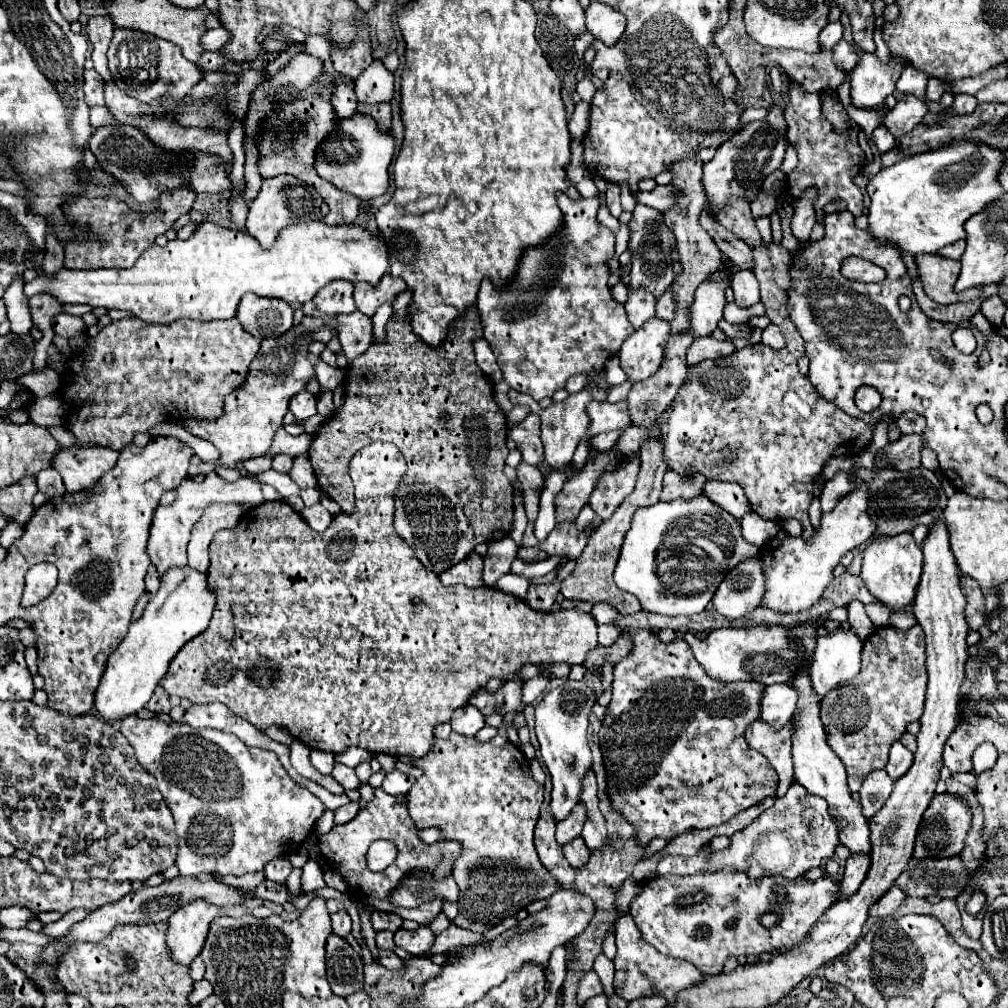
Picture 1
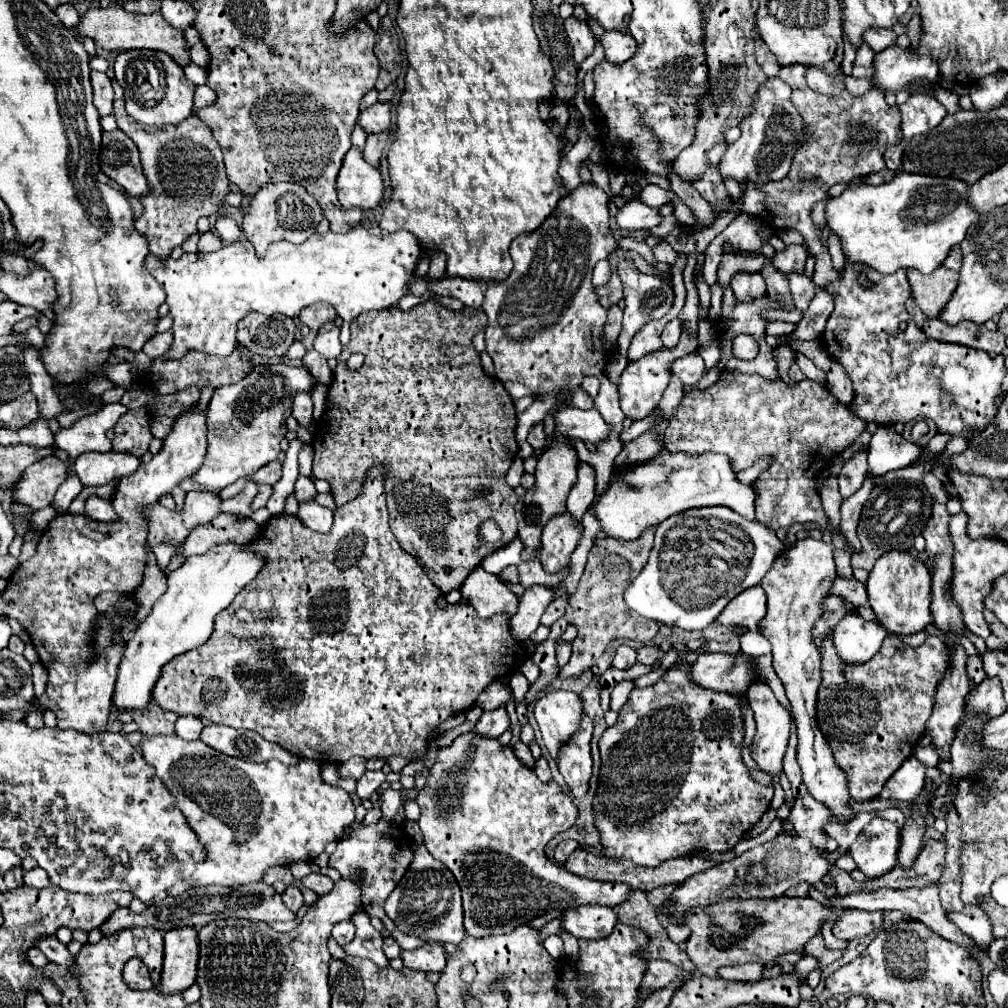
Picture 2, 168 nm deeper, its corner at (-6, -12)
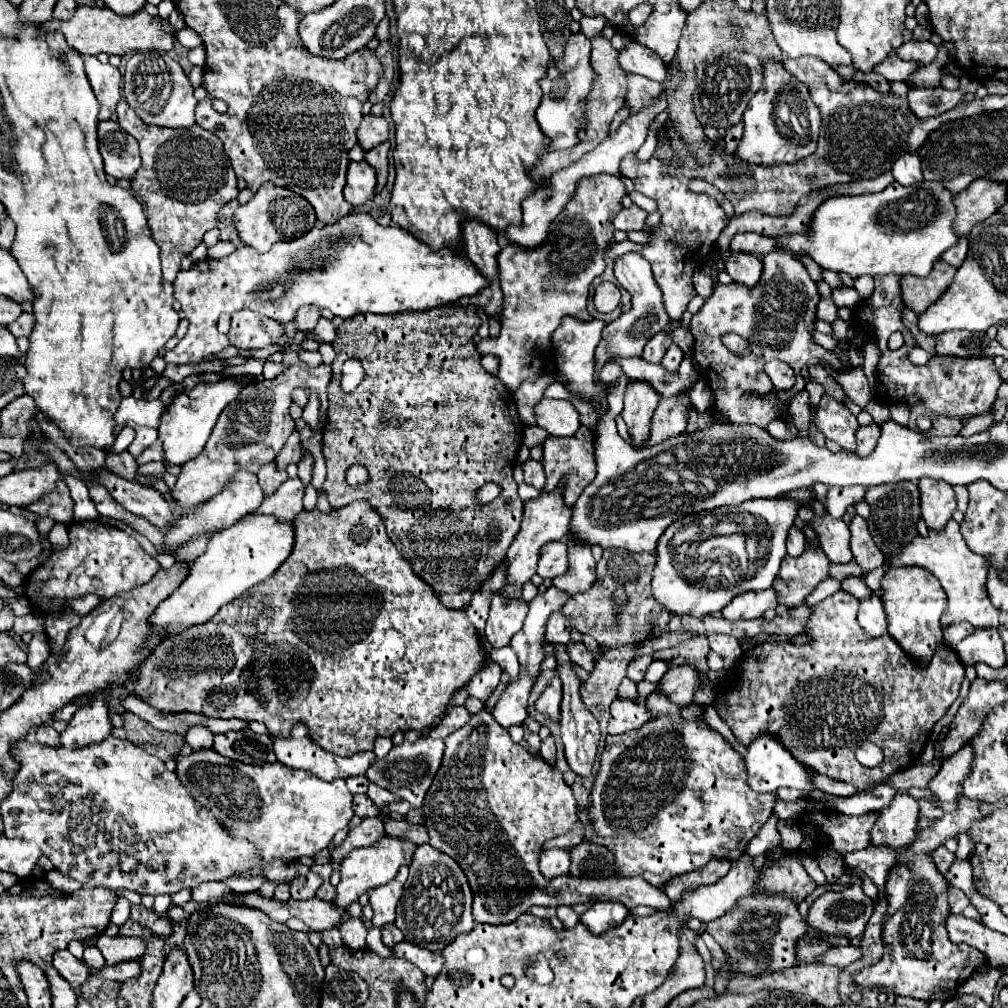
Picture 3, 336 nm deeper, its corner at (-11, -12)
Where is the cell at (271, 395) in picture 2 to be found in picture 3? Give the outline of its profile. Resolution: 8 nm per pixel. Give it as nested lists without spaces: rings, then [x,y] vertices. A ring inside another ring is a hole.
[[[296,364],[272,380],[260,380],[258,384],[244,386],[238,392],[238,398],[222,410],[200,456],[188,460],[182,466],[178,482],[172,490],[172,496],[178,500],[178,504],[184,508],[204,504],[204,500],[216,496],[216,492],[220,492],[220,488],[224,488],[228,480],[232,480],[238,468],[258,474],[264,464],[270,464],[276,458],[294,430],[294,420],[288,410],[292,404],[292,392],[296,388],[314,390],[320,402],[328,402],[326,388],[330,384],[330,378],[332,372],[328,364],[320,364],[316,368]]]

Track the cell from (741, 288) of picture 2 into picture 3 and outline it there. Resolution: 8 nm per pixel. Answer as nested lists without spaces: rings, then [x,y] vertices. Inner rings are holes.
[[[730,254],[726,262],[726,272],[734,282],[754,288],[762,276],[762,260],[754,254]]]

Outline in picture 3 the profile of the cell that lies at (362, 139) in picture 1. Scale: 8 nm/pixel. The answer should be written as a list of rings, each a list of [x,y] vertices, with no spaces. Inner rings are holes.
[[[350,162],[348,166],[348,182],[344,188],[344,198],[352,206],[362,206],[372,200],[376,192],[376,174],[374,170],[362,162]]]

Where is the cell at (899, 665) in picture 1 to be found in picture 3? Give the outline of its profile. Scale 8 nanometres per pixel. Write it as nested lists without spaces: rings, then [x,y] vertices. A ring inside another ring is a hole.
[[[838,590],[834,596],[814,606],[814,614],[808,624],[812,644],[794,646],[788,642],[788,636],[770,636],[766,642],[752,648],[734,668],[736,684],[718,688],[720,696],[724,694],[724,704],[718,714],[744,746],[748,746],[756,736],[772,732],[780,736],[784,746],[800,764],[834,780],[852,784],[858,792],[870,792],[894,772],[918,762],[926,742],[930,740],[934,724],[946,714],[960,694],[964,666],[956,652],[944,644],[938,644],[932,660],[926,666],[920,666],[890,634],[880,638],[864,636],[856,622],[858,604],[860,600],[856,596]],[[862,742],[874,742],[882,748],[884,760],[880,766],[866,768],[856,760],[854,750]]]

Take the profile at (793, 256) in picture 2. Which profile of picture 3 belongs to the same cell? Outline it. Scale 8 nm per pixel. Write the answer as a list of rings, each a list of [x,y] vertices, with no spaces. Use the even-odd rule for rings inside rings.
[[[776,248],[774,252],[766,254],[764,256],[764,274],[760,278],[760,282],[754,286],[754,288],[746,288],[742,284],[728,284],[728,286],[722,286],[722,284],[716,284],[714,286],[714,292],[708,300],[704,300],[702,308],[692,316],[692,324],[690,324],[690,332],[694,336],[694,358],[698,362],[698,372],[708,380],[710,388],[712,388],[712,394],[714,394],[714,404],[720,412],[724,412],[724,416],[728,416],[732,422],[736,424],[756,424],[760,428],[766,428],[766,424],[770,420],[776,418],[776,412],[774,412],[774,404],[776,400],[772,400],[772,404],[764,402],[764,400],[758,400],[758,398],[744,398],[744,394],[748,392],[758,392],[758,394],[770,394],[774,390],[774,384],[772,380],[768,378],[768,374],[764,372],[764,364],[768,360],[784,360],[788,366],[792,366],[792,370],[796,372],[796,384],[790,388],[790,390],[784,390],[784,392],[778,392],[776,398],[778,400],[790,400],[794,398],[796,392],[800,392],[804,388],[804,376],[802,376],[802,370],[812,364],[810,360],[814,358],[822,358],[826,362],[830,362],[836,370],[844,368],[844,364],[828,350],[824,350],[822,346],[816,346],[812,340],[810,340],[810,332],[814,330],[814,312],[816,312],[816,304],[818,304],[818,290],[816,290],[816,284],[814,280],[810,278],[810,274],[806,272],[804,264],[800,260],[796,260],[796,256],[788,256],[788,252],[780,252],[780,248]],[[726,332],[736,332],[740,334],[742,338],[746,338],[750,344],[752,344],[752,356],[750,358],[736,358],[734,354],[730,354],[728,350],[724,350],[724,344],[722,344],[722,336]]]

